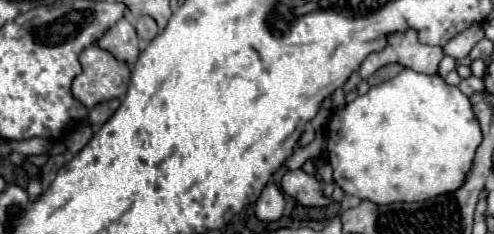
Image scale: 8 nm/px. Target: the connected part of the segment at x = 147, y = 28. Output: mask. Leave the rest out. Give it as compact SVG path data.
M142 16L136 22L136 32L138 32L138 36L142 40L150 42L154 36L158 36L158 26L156 26L156 22L150 16Z

